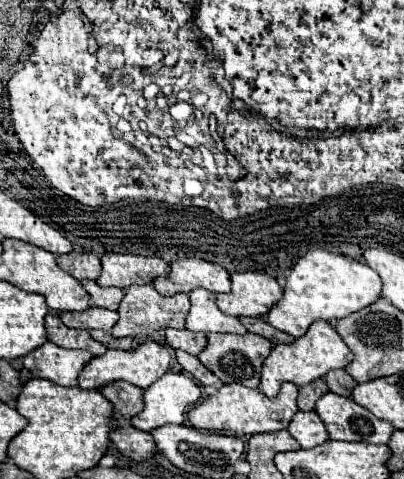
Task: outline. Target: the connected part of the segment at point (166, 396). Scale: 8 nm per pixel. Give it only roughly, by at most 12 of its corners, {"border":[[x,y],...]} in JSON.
{"border":[[167,371],[143,389],[131,419],[141,431],[179,425],[199,397],[199,385]]}

